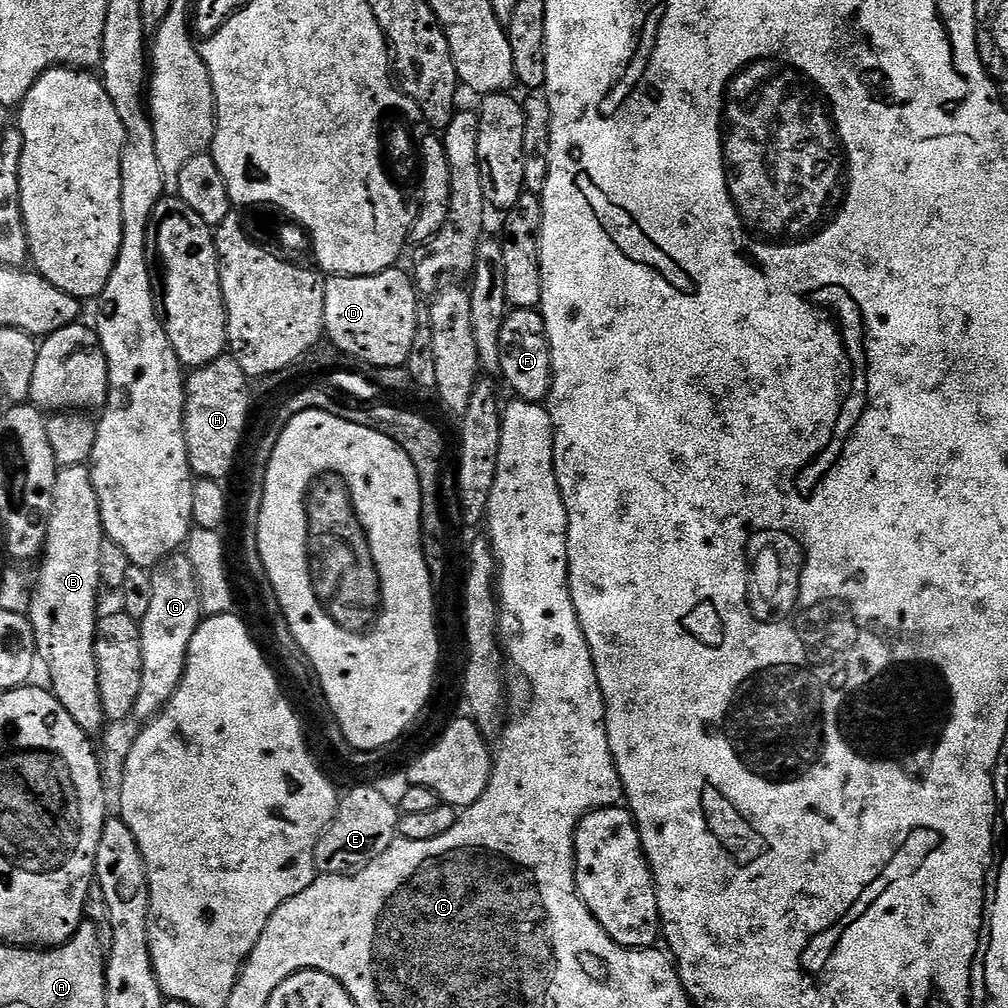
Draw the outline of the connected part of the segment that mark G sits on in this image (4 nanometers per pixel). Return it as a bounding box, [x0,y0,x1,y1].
[134,555,202,722]

